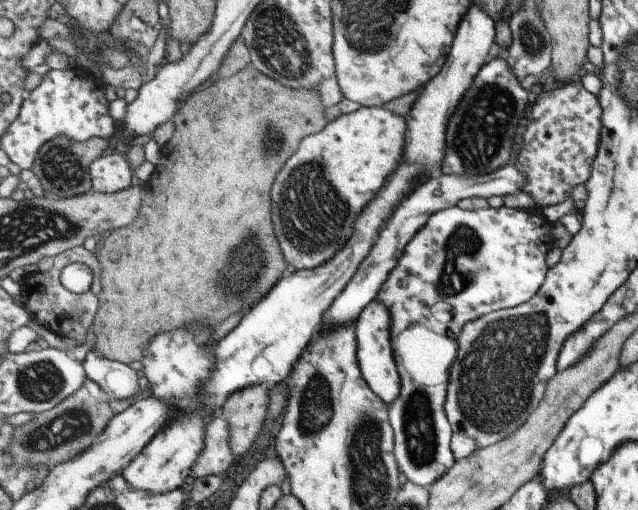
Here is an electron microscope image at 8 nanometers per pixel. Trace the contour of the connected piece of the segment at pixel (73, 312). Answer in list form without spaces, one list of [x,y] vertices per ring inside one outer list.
[[[77,246],[67,252],[56,255],[54,257],[54,265],[47,272],[37,272],[34,269],[29,271],[29,277],[25,277],[21,282],[22,299],[25,308],[30,312],[33,320],[39,325],[51,329],[57,335],[69,338],[75,338],[79,341],[85,341],[87,329],[93,328],[95,319],[99,315],[103,301],[99,294],[85,292],[84,294],[76,294],[69,291],[61,281],[63,269],[74,263],[84,263],[89,265],[92,270],[100,274],[100,258],[93,251],[87,251],[83,246]]]

